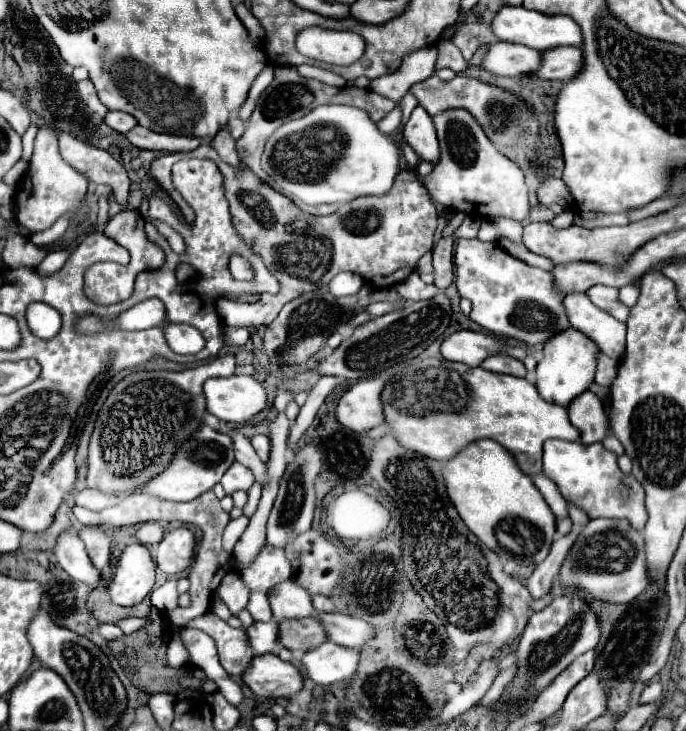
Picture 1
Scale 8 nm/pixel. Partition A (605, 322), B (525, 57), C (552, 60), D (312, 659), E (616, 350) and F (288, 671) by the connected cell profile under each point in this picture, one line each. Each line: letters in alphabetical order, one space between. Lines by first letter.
A E
B
C
D
F

